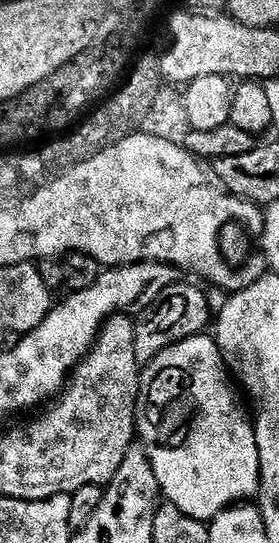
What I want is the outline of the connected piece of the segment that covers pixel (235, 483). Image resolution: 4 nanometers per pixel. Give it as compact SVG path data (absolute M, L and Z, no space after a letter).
M208 333L192 335L170 345L146 364L140 377L136 429L154 469L161 496L182 509L182 513L201 521L211 521L229 505L255 500L260 493L260 458L254 419L249 408L240 404L235 390L220 347Z

